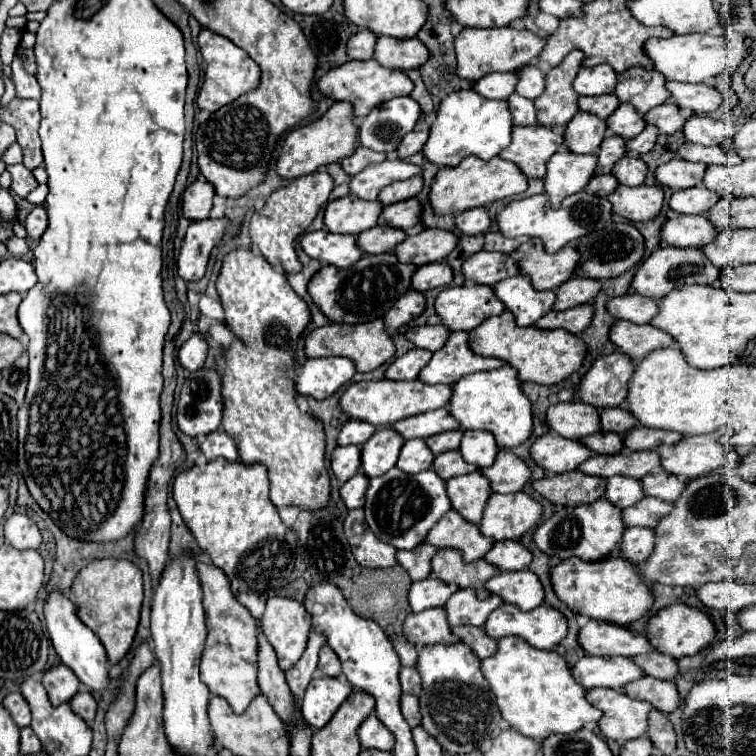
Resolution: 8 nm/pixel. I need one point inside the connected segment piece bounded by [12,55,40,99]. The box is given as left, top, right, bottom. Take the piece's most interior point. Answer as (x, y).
(26, 85)

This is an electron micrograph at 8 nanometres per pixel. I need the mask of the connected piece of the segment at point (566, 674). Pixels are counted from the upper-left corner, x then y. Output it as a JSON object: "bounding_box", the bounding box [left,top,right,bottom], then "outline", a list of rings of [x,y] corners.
{"bounding_box":[480,637,602,741],"outline":[[[502,637],[498,651],[480,661],[480,669],[496,695],[502,719],[518,733],[534,741],[544,741],[554,733],[574,733],[588,721],[598,721],[602,713],[586,701],[586,689],[570,677],[570,667],[554,651],[530,649],[524,639]]]}

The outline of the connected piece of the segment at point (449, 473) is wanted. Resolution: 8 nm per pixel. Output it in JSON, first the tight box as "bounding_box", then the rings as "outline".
{"bounding_box":[432,451,476,481],"outline":[[[446,451],[446,453],[440,453],[436,455],[434,463],[432,463],[432,469],[436,473],[440,473],[440,477],[446,481],[446,479],[452,479],[456,475],[466,475],[466,473],[472,473],[476,471],[474,465],[468,465],[460,451]]]}

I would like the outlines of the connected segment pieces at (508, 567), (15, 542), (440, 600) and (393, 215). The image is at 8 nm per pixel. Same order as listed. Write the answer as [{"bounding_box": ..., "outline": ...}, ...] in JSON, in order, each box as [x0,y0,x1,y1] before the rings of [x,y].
[{"bounding_box":[484,541,532,571],"outline":[[[496,541],[492,549],[484,555],[484,559],[498,567],[498,571],[520,571],[526,569],[532,561],[530,551],[518,541]]]},{"bounding_box":[4,513,42,551],"outline":[[[14,513],[12,517],[8,517],[8,521],[4,525],[4,535],[6,535],[6,541],[20,551],[38,549],[42,543],[38,525],[34,523],[34,519],[30,519],[28,515],[22,515],[22,513]]]},{"bounding_box":[408,575,458,613],"outline":[[[430,575],[422,581],[412,583],[408,593],[408,603],[414,613],[430,609],[430,607],[444,607],[444,603],[456,591],[458,591],[458,585],[446,585],[444,581],[438,581],[436,577]]]},{"bounding_box":[378,199,420,229],"outline":[[[406,199],[398,201],[394,205],[388,205],[382,209],[378,223],[380,225],[390,225],[396,229],[408,229],[420,223],[420,203],[418,199]]]}]

